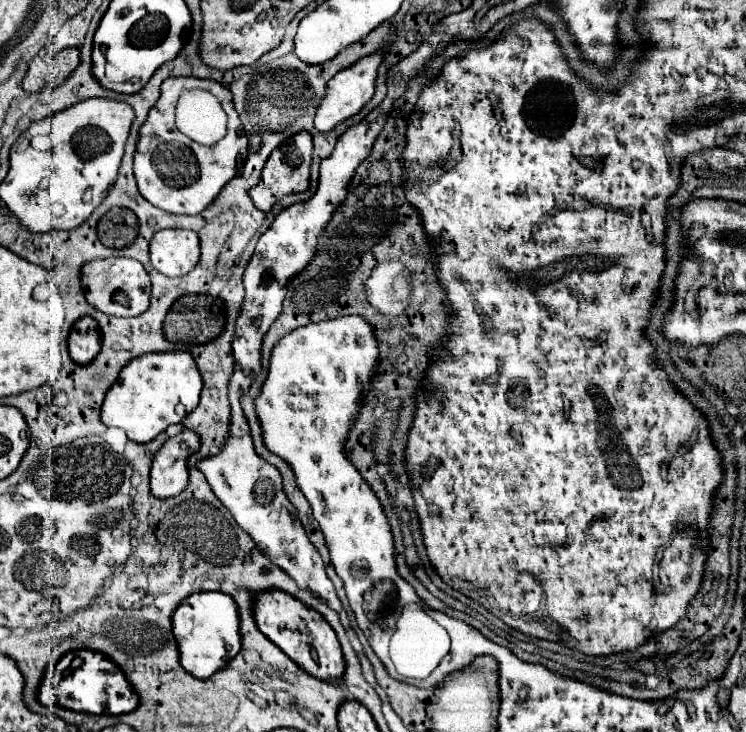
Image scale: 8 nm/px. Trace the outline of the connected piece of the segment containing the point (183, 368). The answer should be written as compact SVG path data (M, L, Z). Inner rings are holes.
M187 350L173 352L149 352L133 358L119 374L117 382L109 388L101 406L101 422L117 426L127 432L133 442L149 442L157 434L165 432L169 424L179 424L183 418L175 412L177 404L187 408L187 414L199 404L203 380L193 356Z

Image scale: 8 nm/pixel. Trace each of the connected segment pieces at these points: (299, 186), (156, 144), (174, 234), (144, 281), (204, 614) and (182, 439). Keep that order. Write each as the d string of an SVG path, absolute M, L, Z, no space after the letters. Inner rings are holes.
M297 132L291 136L289 142L277 146L273 154L269 156L259 186L255 186L249 194L255 202L255 206L263 212L269 212L279 200L283 200L289 194L305 192L309 188L309 166L311 166L311 154L313 154L313 140L309 132Z
M167 78L161 86L161 96L155 108L149 112L145 124L139 132L137 152L135 152L135 178L143 198L153 206L169 214L201 214L219 196L223 186L239 174L239 158L247 156L247 134L241 126L239 114L233 108L231 92L215 82L201 78ZM185 90L207 90L221 102L227 114L227 134L211 146L189 142L175 126L175 106Z
M159 230L149 248L153 268L171 278L189 274L201 258L201 242L193 230Z
M131 258L91 260L83 266L83 286L87 300L109 316L141 316L149 308L151 280L145 266Z
M199 592L185 598L173 614L173 634L177 638L181 664L185 664L185 670L197 678L207 680L225 668L227 662L241 652L239 624L239 608L229 594Z
M181 430L169 438L153 458L151 492L157 498L177 496L189 484L187 460L201 448L201 436L193 430Z

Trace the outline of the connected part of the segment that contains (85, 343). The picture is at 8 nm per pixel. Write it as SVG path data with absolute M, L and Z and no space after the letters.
M91 316L79 318L69 332L69 354L77 364L89 364L101 350L99 324Z

